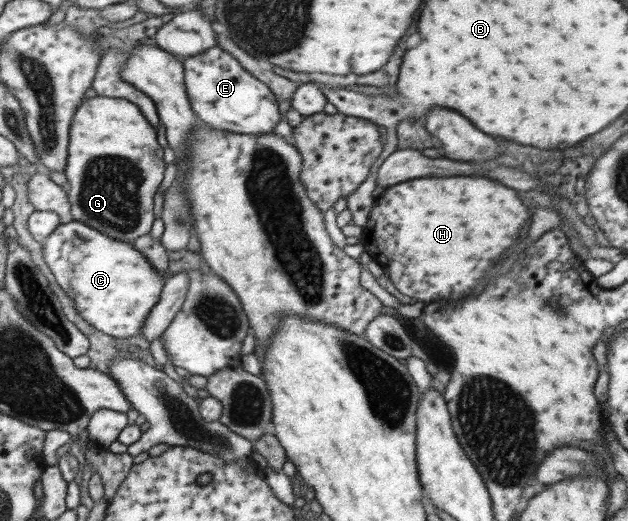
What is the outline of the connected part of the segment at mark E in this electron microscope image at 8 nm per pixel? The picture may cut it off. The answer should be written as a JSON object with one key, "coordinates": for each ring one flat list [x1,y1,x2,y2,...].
{"coordinates":[[215,46,182,59,182,63,191,108,211,128,235,134,263,136,271,134,277,122,283,118,271,88,246,71,229,51]]}

